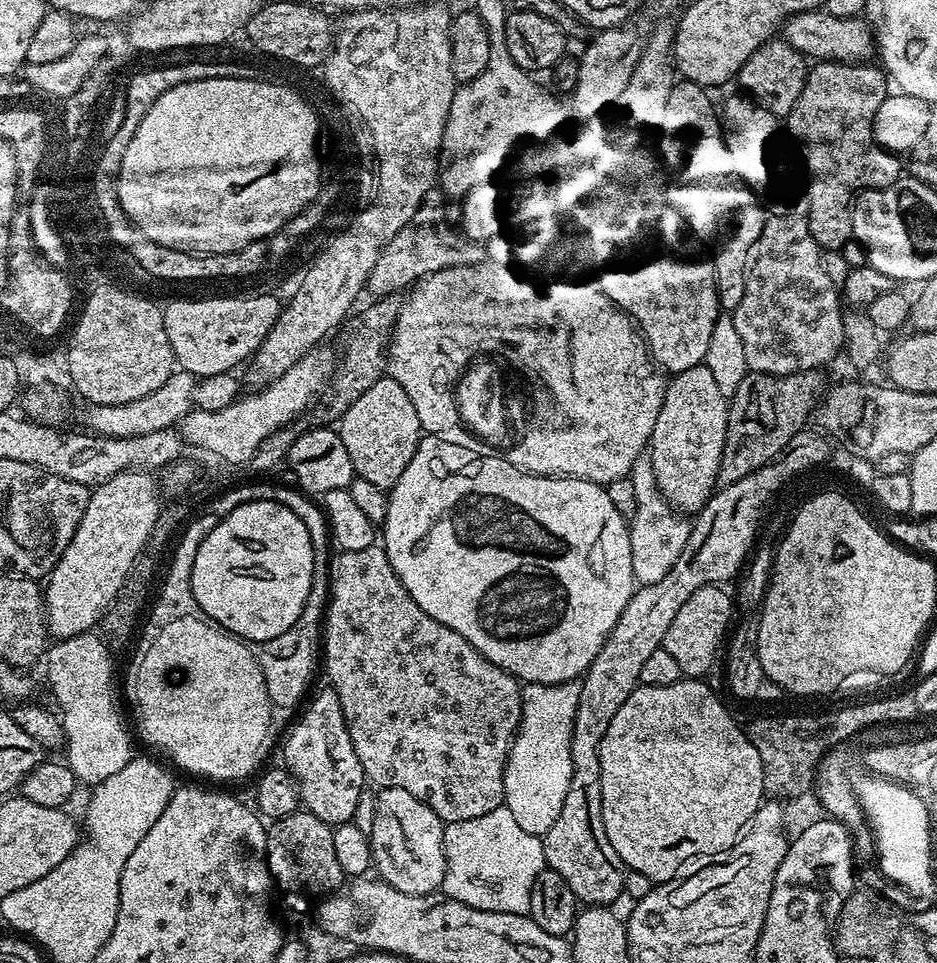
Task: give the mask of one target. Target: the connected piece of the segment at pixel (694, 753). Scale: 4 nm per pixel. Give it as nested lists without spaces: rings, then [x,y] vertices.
[[[679,678],[673,684],[641,683],[632,693],[618,714],[606,729],[606,738],[602,738],[600,747],[600,765],[602,766],[602,822],[606,826],[606,838],[610,838],[610,846],[614,846],[618,858],[622,858],[625,869],[646,874],[653,885],[666,884],[669,880],[677,879],[680,867],[695,856],[716,858],[719,852],[727,853],[740,838],[741,832],[747,828],[750,818],[760,808],[766,799],[764,791],[764,771],[762,758],[758,758],[758,750],[754,750],[754,742],[750,742],[747,731],[736,725],[734,717],[728,713],[728,708],[712,693],[712,688],[700,678]]]

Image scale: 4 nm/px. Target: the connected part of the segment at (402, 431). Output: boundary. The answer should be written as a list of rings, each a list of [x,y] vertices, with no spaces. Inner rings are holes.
[[[387,374],[341,414],[338,431],[346,454],[350,454],[353,473],[385,490],[391,490],[402,478],[402,470],[410,466],[410,458],[414,458],[422,439],[418,410],[414,410],[410,394]]]

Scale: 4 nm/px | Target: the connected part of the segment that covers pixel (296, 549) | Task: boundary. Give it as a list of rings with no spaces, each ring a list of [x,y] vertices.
[[[261,498],[258,502],[246,502],[246,506],[238,506],[238,510],[223,516],[222,522],[217,522],[214,530],[210,530],[208,539],[202,542],[202,546],[198,546],[198,554],[194,556],[194,570],[190,574],[190,582],[198,606],[202,606],[202,610],[211,620],[218,622],[226,631],[234,633],[242,640],[269,640],[278,638],[278,634],[286,634],[286,630],[290,630],[290,626],[294,626],[294,622],[298,622],[298,618],[306,606],[306,598],[310,594],[310,582],[313,574],[314,546],[310,546],[310,534],[302,522],[302,518],[298,518],[298,514],[294,514],[294,510],[290,510],[279,499]]]

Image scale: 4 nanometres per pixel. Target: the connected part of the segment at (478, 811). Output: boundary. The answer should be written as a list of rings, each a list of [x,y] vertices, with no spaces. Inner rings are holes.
[[[379,543],[366,546],[366,550],[337,551],[328,565],[328,602],[322,617],[322,668],[328,675],[327,683],[338,694],[338,702],[342,706],[344,721],[350,734],[350,742],[354,742],[354,754],[358,754],[358,762],[362,762],[362,770],[369,781],[372,780],[377,789],[397,788],[406,790],[406,794],[414,794],[445,824],[466,822],[466,818],[482,818],[482,814],[490,814],[495,808],[504,804],[503,778],[508,761],[508,752],[512,748],[512,739],[520,729],[520,706],[522,703],[522,684],[515,676],[502,670],[494,662],[490,662],[462,634],[450,630],[442,622],[430,618],[410,598],[406,586],[394,574],[394,566],[390,566],[390,558],[384,553]]]

